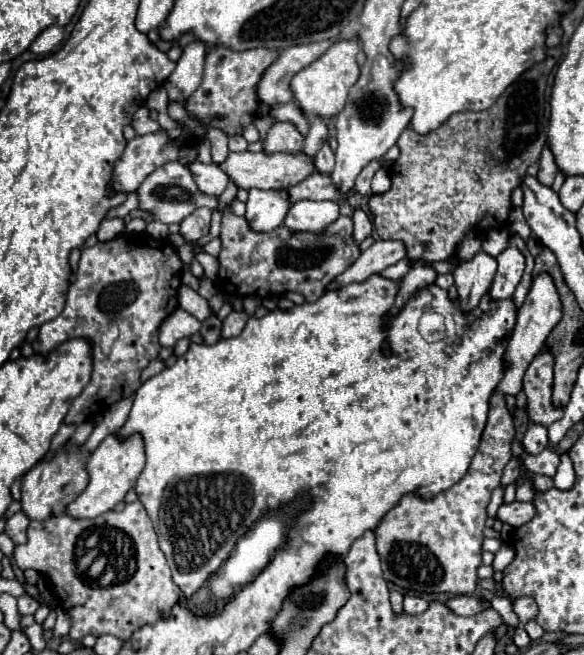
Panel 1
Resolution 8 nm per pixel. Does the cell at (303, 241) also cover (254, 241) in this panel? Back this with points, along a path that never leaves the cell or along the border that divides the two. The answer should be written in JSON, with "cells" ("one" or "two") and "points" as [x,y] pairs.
{"cells":"one","points":[[278,243]]}

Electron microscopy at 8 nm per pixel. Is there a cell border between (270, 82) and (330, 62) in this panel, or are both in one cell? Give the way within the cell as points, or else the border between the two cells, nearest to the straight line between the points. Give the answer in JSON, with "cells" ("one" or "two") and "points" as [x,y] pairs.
{"cells":"two","points":[[293,96],[290,90],[291,79],[300,70],[303,70],[306,66],[320,58],[322,54],[325,54],[334,43]]}

